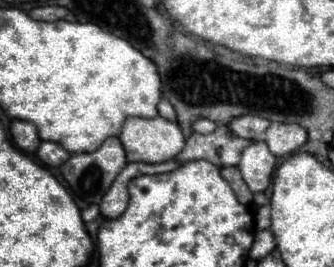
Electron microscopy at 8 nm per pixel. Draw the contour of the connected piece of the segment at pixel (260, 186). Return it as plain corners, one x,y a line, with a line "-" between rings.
253,142
243,150
241,162
239,162
239,172
245,180
245,184
251,188
251,192
265,192
271,174
275,170
277,158
269,152
265,142

